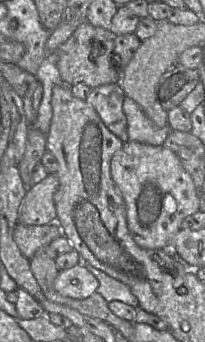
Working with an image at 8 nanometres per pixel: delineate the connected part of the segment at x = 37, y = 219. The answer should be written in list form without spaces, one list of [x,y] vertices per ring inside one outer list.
[[[50,173],[40,183],[33,185],[24,196],[18,212],[18,223],[46,225],[56,222],[54,195],[59,186],[57,173]]]

